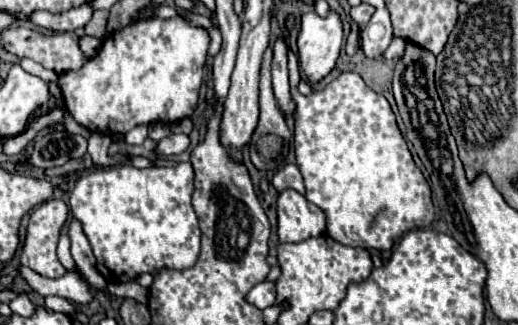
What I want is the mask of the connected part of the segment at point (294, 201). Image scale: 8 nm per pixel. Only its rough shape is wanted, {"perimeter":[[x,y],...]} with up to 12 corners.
{"perimeter":[[295,189],[277,195],[281,243],[325,233],[325,213]]}

